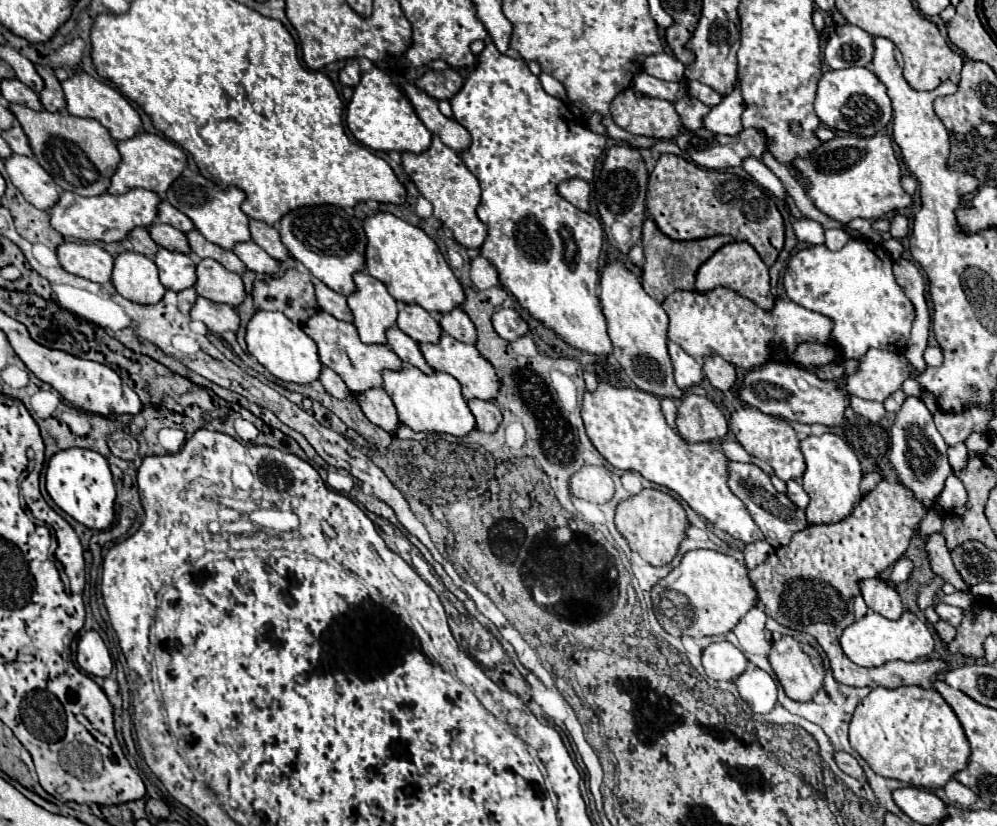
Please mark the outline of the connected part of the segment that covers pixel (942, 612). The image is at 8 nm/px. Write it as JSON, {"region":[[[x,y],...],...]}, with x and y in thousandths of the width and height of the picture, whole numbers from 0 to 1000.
{"region":[[[942,731],[940,734],[940,743],[944,746],[944,751],[950,751],[952,755],[960,758],[966,748],[966,736],[958,736],[958,734],[950,734],[950,731]]]}

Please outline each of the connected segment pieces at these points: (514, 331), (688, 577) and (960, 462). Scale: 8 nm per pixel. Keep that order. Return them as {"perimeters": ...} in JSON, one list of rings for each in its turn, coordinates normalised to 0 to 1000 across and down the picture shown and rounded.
{"perimeters":[[[[503,373],[503,375],[498,375],[498,378],[494,380],[494,397],[496,397],[496,402],[498,402],[503,409],[507,409],[507,412],[511,412],[511,414],[527,407],[529,400],[531,400],[529,390],[527,390],[527,387],[521,383],[521,378],[515,375],[515,373]]],[[[693,666],[685,673],[683,683],[655,714],[655,738],[661,755],[673,770],[721,770],[733,765],[741,751],[759,734],[761,722],[749,697],[749,685],[739,680],[735,673],[717,666]]],[[[962,535],[958,540],[952,540],[950,550],[952,550],[952,562],[958,567],[958,571],[964,569],[964,567],[968,567],[968,559],[970,559],[972,552],[970,552],[970,542],[968,542],[966,535]]]]}

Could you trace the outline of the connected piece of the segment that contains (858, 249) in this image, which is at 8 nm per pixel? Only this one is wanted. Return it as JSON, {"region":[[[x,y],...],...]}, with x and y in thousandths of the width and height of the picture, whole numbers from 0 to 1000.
{"region":[[[852,291],[840,305],[823,295],[801,303],[791,315],[785,349],[797,368],[823,378],[838,390],[836,409],[848,433],[866,433],[872,421],[906,429],[918,387],[918,373],[900,346],[894,320],[896,315],[886,300],[874,300],[866,291]]]}

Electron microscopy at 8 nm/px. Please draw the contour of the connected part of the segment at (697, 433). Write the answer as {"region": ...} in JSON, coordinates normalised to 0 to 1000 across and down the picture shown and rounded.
{"region":[[[689,477],[681,489],[679,518],[689,535],[715,535],[729,525],[729,508],[709,479]]]}

